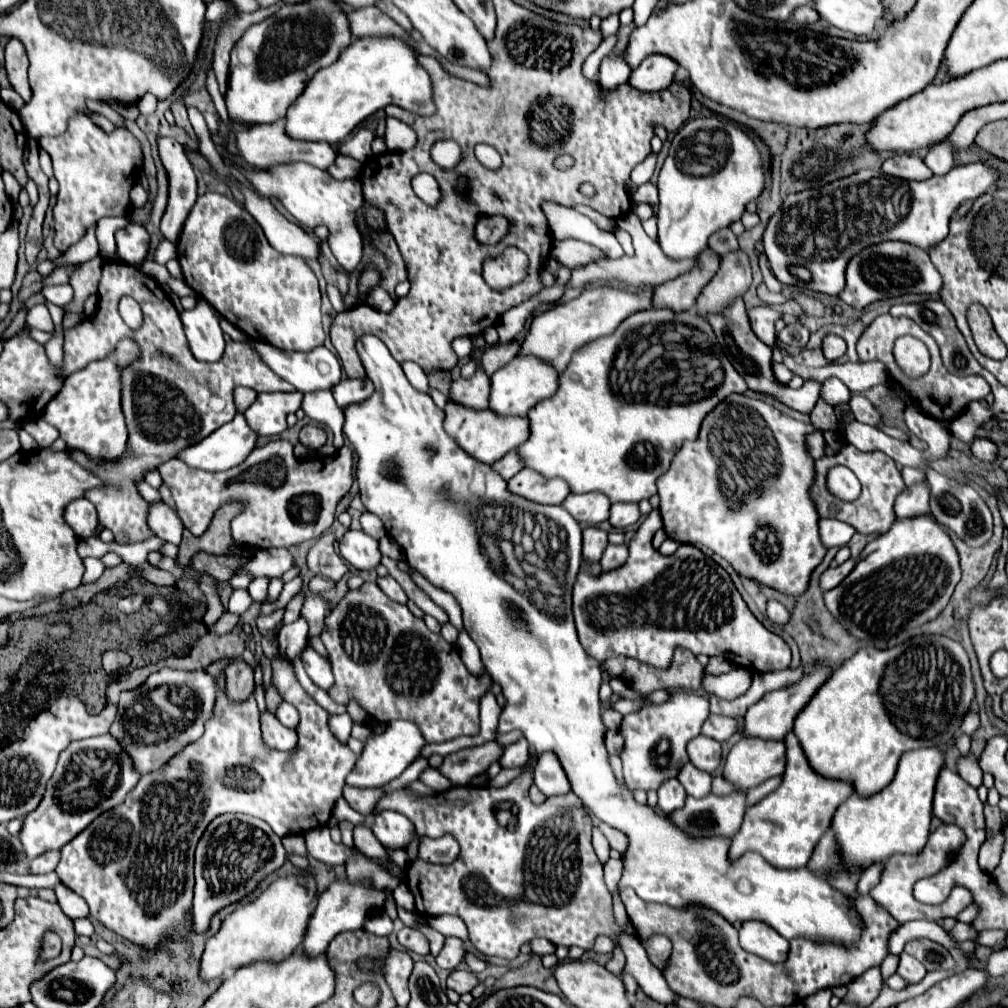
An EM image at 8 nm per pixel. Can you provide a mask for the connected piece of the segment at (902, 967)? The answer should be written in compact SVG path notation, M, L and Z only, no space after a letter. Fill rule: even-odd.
M901 952L901 960L899 960L897 974L899 974L901 978L905 978L907 982L913 984L913 982L919 982L919 980L927 974L927 970L925 970L925 966L923 966L917 958L909 956L907 952Z

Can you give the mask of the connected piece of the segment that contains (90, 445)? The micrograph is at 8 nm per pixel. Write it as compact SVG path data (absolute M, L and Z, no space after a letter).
M123 340L113 356L77 370L69 376L69 382L65 382L63 392L47 404L43 420L59 430L60 438L69 447L82 450L91 458L121 458L127 444L127 425L121 408L121 368L131 364L137 356L137 344Z

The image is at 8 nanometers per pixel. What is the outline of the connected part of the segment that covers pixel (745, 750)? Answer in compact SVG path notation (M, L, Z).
M739 740L723 768L723 776L737 792L747 792L769 780L771 776L783 774L785 770L785 746L775 740Z

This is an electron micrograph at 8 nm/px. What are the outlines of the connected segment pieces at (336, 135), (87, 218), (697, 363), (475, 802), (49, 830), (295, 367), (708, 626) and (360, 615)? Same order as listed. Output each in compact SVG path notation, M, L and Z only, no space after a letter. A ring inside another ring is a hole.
M359 38L327 68L321 68L289 106L285 116L287 136L305 142L339 144L369 114L387 104L397 104L415 114L433 114L431 80L417 64L415 50L397 38Z
M83 114L83 116L75 116L73 120L69 120L69 128L65 134L61 134L57 138L51 138L51 136L39 138L39 146L51 154L55 178L59 182L59 196L57 196L57 204L53 208L55 246L59 252L67 252L69 246L77 244L85 236L87 228L91 228L99 218L125 216L129 212L129 208L131 208L129 192L135 184L135 176L137 176L137 170L143 160L141 142L129 130L113 130L111 134L107 134L101 128L97 128L89 120L87 114Z
M647 308L647 310L639 310L635 314L631 314L629 318L625 318L619 328L611 334L605 336L601 340L595 340L593 344L587 344L585 348L581 348L581 352L575 352L567 370L559 374L559 388L557 392L547 398L541 400L537 406L533 406L529 410L529 440L525 444L519 446L519 456L525 464L525 468L533 468L535 472L539 472L545 478L563 478L571 492L583 494L583 492L603 492L613 504L615 502L641 502L643 498L651 498L653 494L657 494L657 486L655 480L671 466L673 456L677 454L677 450L681 448L681 442L689 440L689 438L697 438L699 434L699 426L703 422L703 418L723 400L727 398L731 392L747 392L747 384L745 380L739 376L739 372L731 366L731 362L727 360L727 356L723 354L723 348L719 346L709 322L693 312L669 312L669 310L657 310L657 308Z
M527 770L523 772L519 778L515 778L513 782L509 782L505 788L487 788L487 786L451 786L449 790L445 792L437 792L433 796L427 796L427 798L417 798L417 796L411 796L407 794L405 790L395 790L391 794L387 794L385 798L381 798L381 804L377 804L375 812L381 812L381 810L395 810L395 812L401 812L405 814L409 820L413 820L415 829L420 837L429 836L431 838L438 838L443 834L451 834L460 845L459 860L455 860L453 864L449 866L437 866L437 864L425 864L425 860L413 860L409 862L407 870L405 870L405 882L409 886L409 890L413 892L415 899L415 908L419 914L427 917L439 916L443 914L455 914L459 918L465 920L467 924L467 930L469 930L469 938L471 942L475 944L477 952L481 954L487 954L487 956L501 956L501 958L507 958L507 960L513 960L517 954L519 954L519 948L523 944L527 944L529 940L533 938L547 938L549 942L553 942L555 946L579 946L583 950L591 950L593 948L593 940L599 936L599 934L607 934L609 938L613 938L613 942L617 942L617 936L623 932L621 928L617 928L615 920L613 920L613 912L611 912L611 892L607 890L605 886L605 880L603 880L603 864L599 862L595 850L593 850L593 844L591 844L591 816L585 812L583 808L583 802L573 794L565 794L565 796L551 796L547 798L543 804L533 804L531 798L529 798L529 786L533 782L533 772ZM531 834L533 834L533 902L527 900L527 846L531 844Z
M93 736L71 742L61 754L53 776L45 786L41 804L31 812L19 832L19 840L29 860L49 850L61 850L81 830L85 830L101 812L115 808L125 800L127 792L137 784L139 776L133 772L129 756L113 736ZM109 782L109 788L105 786Z
M247 340L247 342L275 374L279 374L283 380L291 382L301 392L331 390L333 384L337 384L341 380L339 358L333 352L329 352L325 346L315 348L311 352L285 352L285 350L279 350L275 346L271 346L271 344L265 344L265 342L255 342L255 340Z
M653 509L653 512L645 518L643 526L639 526L637 534L635 534L635 536L631 538L631 542L629 542L629 560L627 560L625 566L621 566L621 568L617 568L617 570L613 570L613 572L603 572L599 578L595 578L595 576L591 576L589 572L583 572L583 570L579 572L577 582L575 582L575 588L573 588L573 614L575 614L575 624L577 624L579 640L581 640L583 648L585 648L585 652L587 652L589 656L597 658L599 662L605 662L607 658L611 658L611 652L613 652L615 656L629 656L629 658L635 658L635 660L639 660L639 662L651 664L651 666L655 666L655 668L667 668L667 666L669 666L669 660L671 660L671 656L673 656L673 650L675 650L677 646L681 646L681 648L691 650L693 654L725 656L725 658L729 656L729 662L731 662L731 664L735 664L735 666L745 666L745 668L751 668L751 670L755 670L755 672L787 670L787 668L791 666L791 648L787 646L787 642L785 642L781 636L769 632L769 630L751 614L751 610L749 610L747 604L743 602L741 594L737 592L735 584L731 582L729 574L727 574L715 560L711 560L709 556L705 556L705 554L703 554L699 548L695 548L695 546L679 546L677 552L671 554L671 556L661 556L661 554L653 548L653 536L655 532L662 527L663 522L660 511L659 509Z
M365 582L359 590L349 590L327 614L321 636L335 676L329 696L337 704L347 706L347 702L357 702L369 716L383 724L401 718L413 720L427 742L447 742L479 732L479 702L493 684L489 672L481 676L471 674L453 644L445 642L441 634L429 632L421 618L415 618L405 604L387 598L375 582Z

